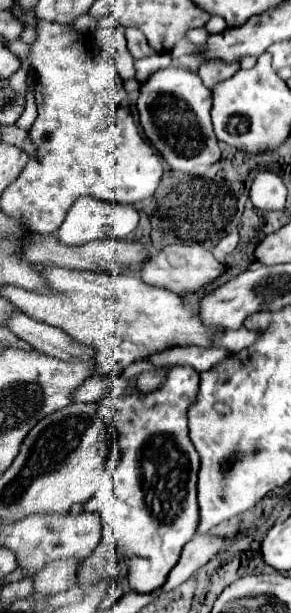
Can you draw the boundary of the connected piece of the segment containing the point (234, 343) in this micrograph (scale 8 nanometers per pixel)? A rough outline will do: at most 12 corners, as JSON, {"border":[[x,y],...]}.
{"border":[[248,328],[222,332],[218,346],[230,354],[256,342],[256,332]]}

